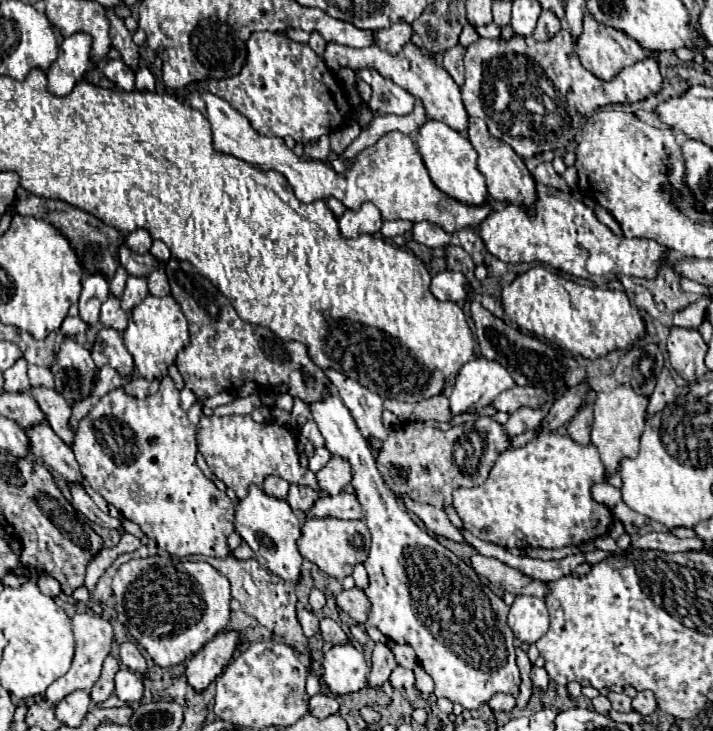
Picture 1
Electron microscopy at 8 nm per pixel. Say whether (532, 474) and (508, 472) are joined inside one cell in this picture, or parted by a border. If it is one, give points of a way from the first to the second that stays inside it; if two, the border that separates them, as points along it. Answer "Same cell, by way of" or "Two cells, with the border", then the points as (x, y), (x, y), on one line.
Same cell, by way of (524, 468)

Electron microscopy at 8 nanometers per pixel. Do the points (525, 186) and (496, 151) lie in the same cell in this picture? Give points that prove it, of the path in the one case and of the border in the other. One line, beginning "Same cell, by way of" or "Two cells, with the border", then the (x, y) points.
Same cell, by way of (523, 187)

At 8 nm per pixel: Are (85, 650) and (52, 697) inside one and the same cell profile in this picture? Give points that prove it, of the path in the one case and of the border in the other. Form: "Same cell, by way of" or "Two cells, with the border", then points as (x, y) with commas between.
Same cell, by way of (72, 677), (65, 687)

